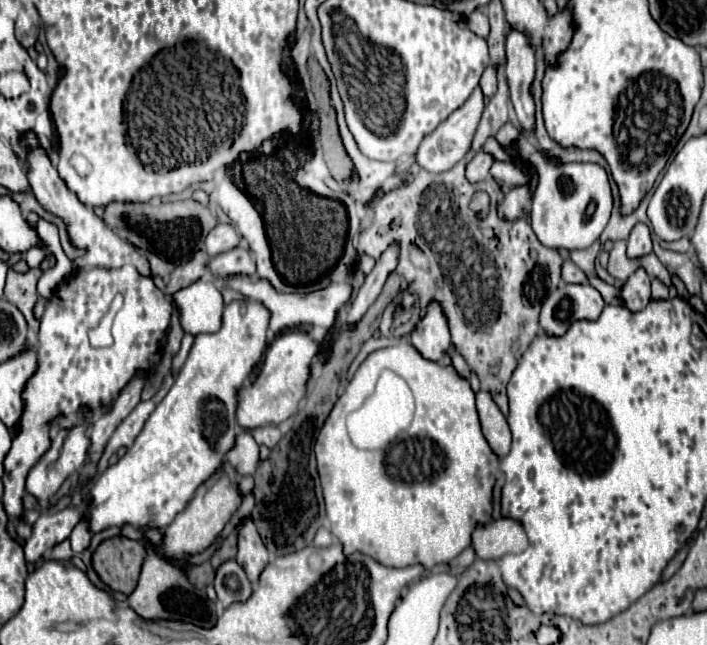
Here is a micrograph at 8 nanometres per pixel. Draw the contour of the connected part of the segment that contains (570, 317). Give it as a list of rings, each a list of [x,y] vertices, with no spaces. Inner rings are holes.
[[[589,283],[583,285],[563,285],[555,289],[541,307],[539,325],[545,329],[547,335],[561,337],[567,329],[579,321],[595,321],[605,307],[599,291],[593,289]],[[565,313],[565,317],[561,317]]]

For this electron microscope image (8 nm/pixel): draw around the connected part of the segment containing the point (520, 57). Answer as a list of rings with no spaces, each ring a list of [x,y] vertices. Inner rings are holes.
[[[509,31],[507,35],[505,71],[521,131],[531,135],[535,131],[535,103],[531,95],[531,83],[535,79],[535,51],[529,45],[527,35],[519,31]]]

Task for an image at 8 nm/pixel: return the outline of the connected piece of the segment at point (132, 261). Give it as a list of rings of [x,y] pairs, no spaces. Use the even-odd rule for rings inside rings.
[[[33,133],[25,135],[23,141],[27,147],[31,147],[31,153],[27,155],[27,177],[29,177],[29,185],[31,191],[35,195],[35,199],[41,203],[41,207],[45,211],[49,211],[51,215],[63,219],[65,227],[67,227],[67,235],[69,241],[75,249],[85,249],[85,263],[89,267],[103,267],[103,269],[119,269],[123,265],[133,265],[141,275],[151,277],[151,269],[149,269],[149,261],[145,255],[141,255],[133,245],[125,243],[121,237],[117,237],[95,213],[93,209],[87,209],[83,203],[79,203],[79,199],[75,197],[75,193],[71,193],[65,183],[61,181],[57,169],[53,167],[53,163],[47,159],[45,151],[37,147],[37,139]]]

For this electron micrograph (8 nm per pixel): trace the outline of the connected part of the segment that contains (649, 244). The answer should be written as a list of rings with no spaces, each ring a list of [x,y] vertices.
[[[637,223],[627,239],[627,255],[629,257],[643,257],[653,251],[653,241],[651,241],[651,231],[645,223]]]

